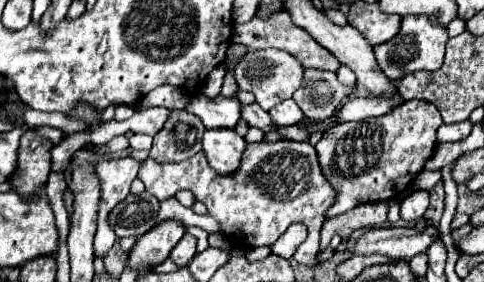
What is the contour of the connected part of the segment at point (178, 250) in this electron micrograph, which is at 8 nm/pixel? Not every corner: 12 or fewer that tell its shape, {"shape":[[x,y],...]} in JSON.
{"shape":[[191,234],[171,250],[175,264],[185,264],[197,252],[197,238]]}

